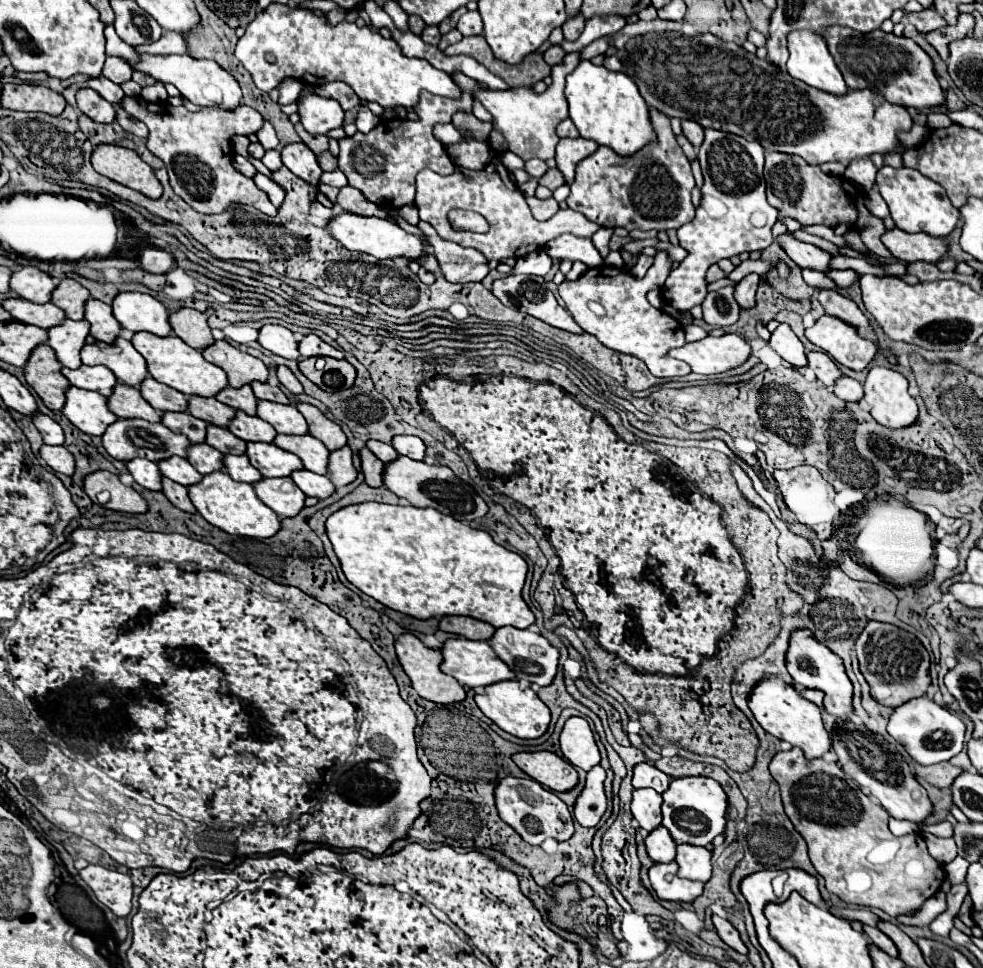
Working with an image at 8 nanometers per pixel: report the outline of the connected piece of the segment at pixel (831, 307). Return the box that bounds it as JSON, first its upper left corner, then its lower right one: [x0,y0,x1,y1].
[816,289,876,341]

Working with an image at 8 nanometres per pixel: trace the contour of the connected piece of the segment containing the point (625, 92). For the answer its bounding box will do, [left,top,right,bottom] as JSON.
[566,59,656,155]

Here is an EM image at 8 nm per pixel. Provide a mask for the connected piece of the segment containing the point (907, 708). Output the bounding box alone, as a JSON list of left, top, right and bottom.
[886,697,966,765]

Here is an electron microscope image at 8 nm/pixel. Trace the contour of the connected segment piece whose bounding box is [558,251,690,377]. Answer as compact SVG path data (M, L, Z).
M658 251L654 257L654 265L642 279L632 277L624 269L602 265L588 269L576 281L563 281L558 286L558 293L576 323L580 323L584 331L596 335L602 345L620 353L636 355L656 377L682 377L690 373L688 363L672 359L666 353L668 349L682 347L686 343L684 329L672 315L652 307L646 299L646 293L650 289L664 285L666 277L672 271L672 265L674 261L670 259L670 255L666 251Z

